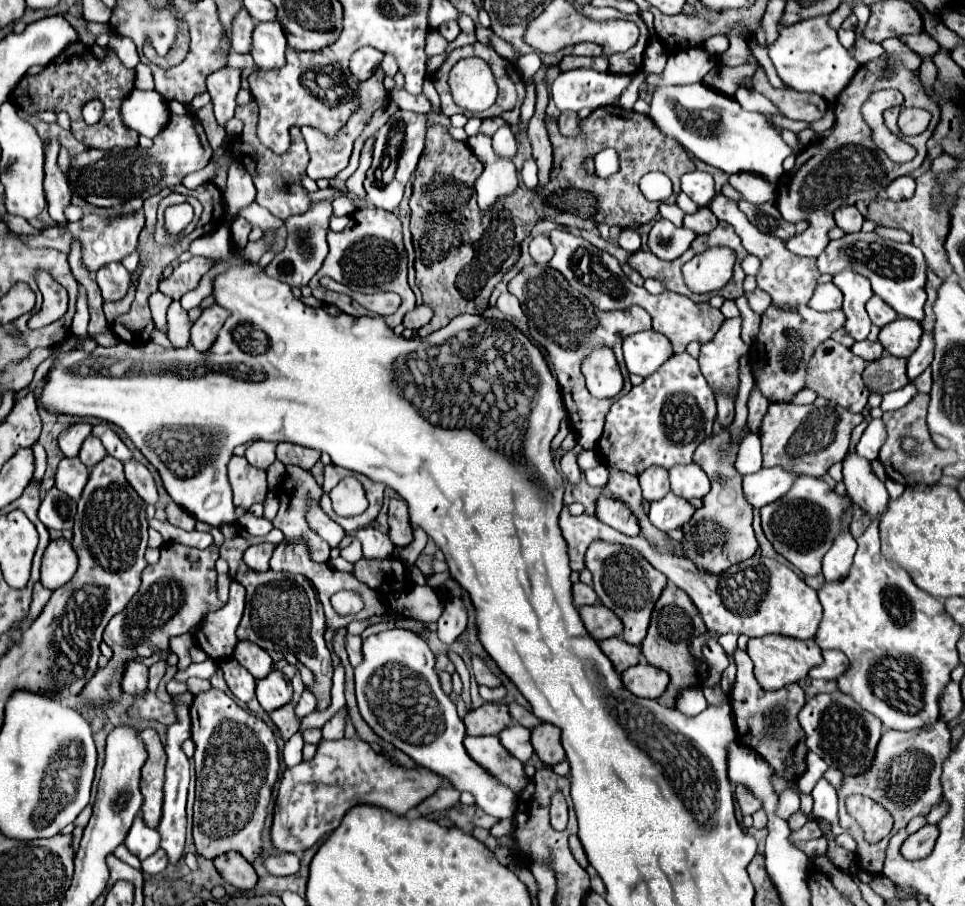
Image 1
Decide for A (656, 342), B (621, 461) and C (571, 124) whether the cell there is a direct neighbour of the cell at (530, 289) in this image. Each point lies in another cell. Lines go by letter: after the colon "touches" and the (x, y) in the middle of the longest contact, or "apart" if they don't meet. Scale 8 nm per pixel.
A: touches (623, 350)
B: touches (607, 413)
C: apart

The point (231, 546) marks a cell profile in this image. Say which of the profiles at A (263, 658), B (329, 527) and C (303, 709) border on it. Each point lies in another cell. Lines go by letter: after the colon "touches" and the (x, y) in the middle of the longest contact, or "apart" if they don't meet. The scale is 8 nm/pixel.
A: touches (255, 644)
B: apart
C: touches (315, 697)

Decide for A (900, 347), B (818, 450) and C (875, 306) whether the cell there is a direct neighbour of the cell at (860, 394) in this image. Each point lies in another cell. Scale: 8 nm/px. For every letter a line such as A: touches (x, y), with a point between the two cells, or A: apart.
A: apart
B: touches (838, 405)
C: apart

